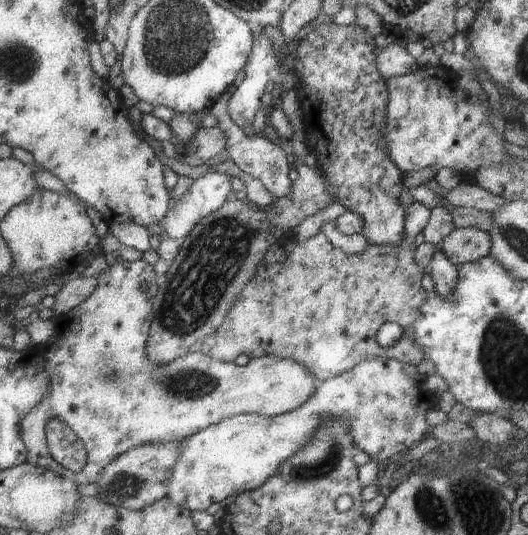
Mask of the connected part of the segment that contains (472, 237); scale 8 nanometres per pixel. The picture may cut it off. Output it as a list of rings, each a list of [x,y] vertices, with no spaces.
[[[473,227],[454,228],[438,244],[438,250],[459,268],[490,254],[490,236],[487,231]]]

